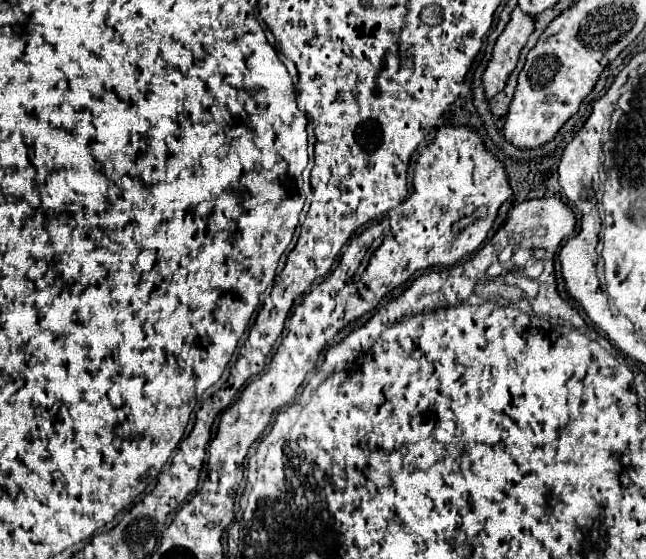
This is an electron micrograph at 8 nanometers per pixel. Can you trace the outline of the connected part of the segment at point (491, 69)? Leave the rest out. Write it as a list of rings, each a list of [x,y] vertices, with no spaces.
[[[515,7],[515,11],[511,13],[511,21],[497,37],[497,43],[493,47],[493,57],[483,73],[483,85],[487,97],[497,95],[505,87],[509,73],[517,65],[519,53],[533,31],[535,31],[535,19],[531,19],[531,15]]]

